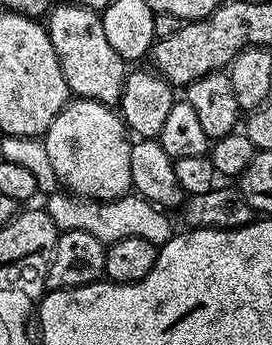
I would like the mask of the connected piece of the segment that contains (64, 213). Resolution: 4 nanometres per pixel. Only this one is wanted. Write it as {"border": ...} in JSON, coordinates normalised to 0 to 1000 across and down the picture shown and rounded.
{"border":[[[213,551],[176,565],[165,606],[221,675],[239,670],[313,670],[397,713],[430,696],[467,690],[526,690],[588,716],[629,693],[643,661],[588,600],[500,562],[434,574],[423,583],[342,583],[316,574],[279,574],[257,559]]]}

